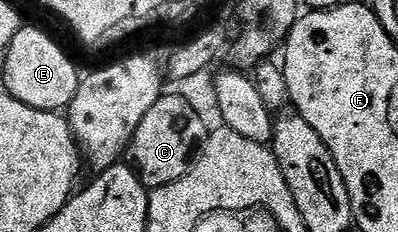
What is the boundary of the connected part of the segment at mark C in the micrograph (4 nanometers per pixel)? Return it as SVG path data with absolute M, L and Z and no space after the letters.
M162 93L133 134L132 161L141 176L141 182L148 189L154 190L181 179L193 165L208 135L209 127L183 95Z

